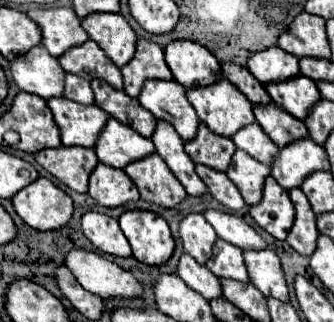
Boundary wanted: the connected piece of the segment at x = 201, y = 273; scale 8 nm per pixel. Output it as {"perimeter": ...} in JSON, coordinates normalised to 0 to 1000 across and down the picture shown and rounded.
{"perimeter":[[[548,789],[536,807],[536,832],[530,832],[530,857],[584,907],[596,907],[614,932],[638,932],[656,925],[662,907],[662,876],[656,863],[644,863],[620,826],[590,820],[566,789]]]}

